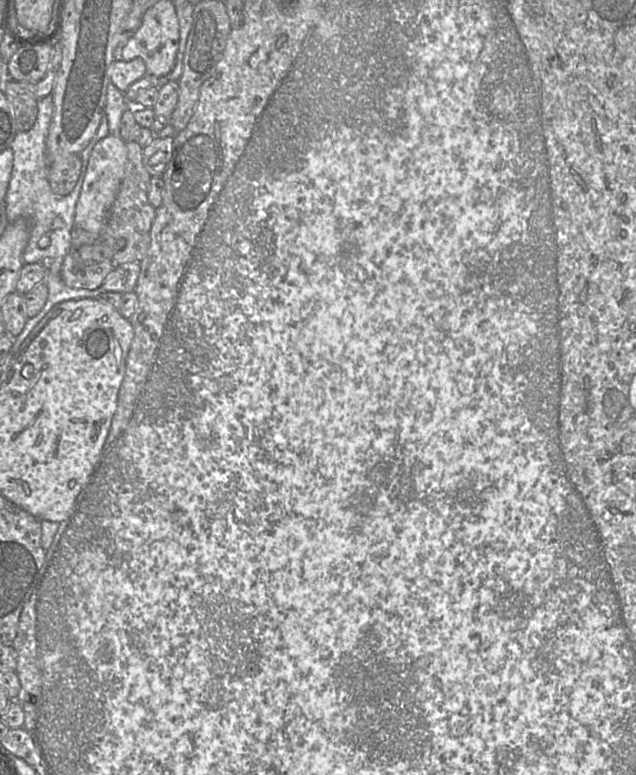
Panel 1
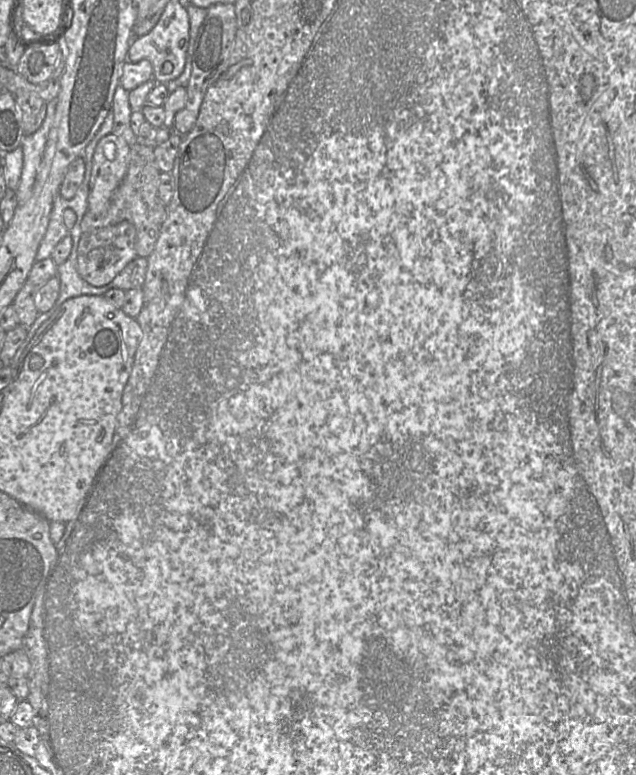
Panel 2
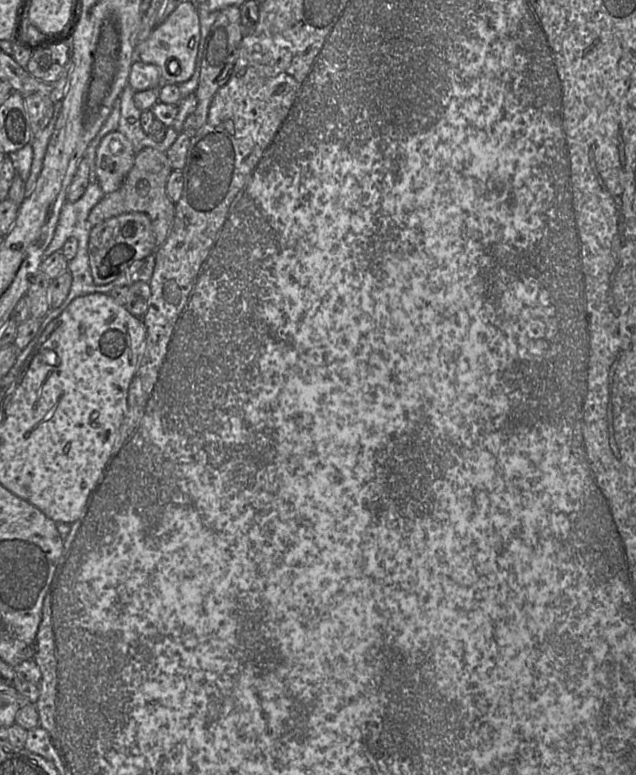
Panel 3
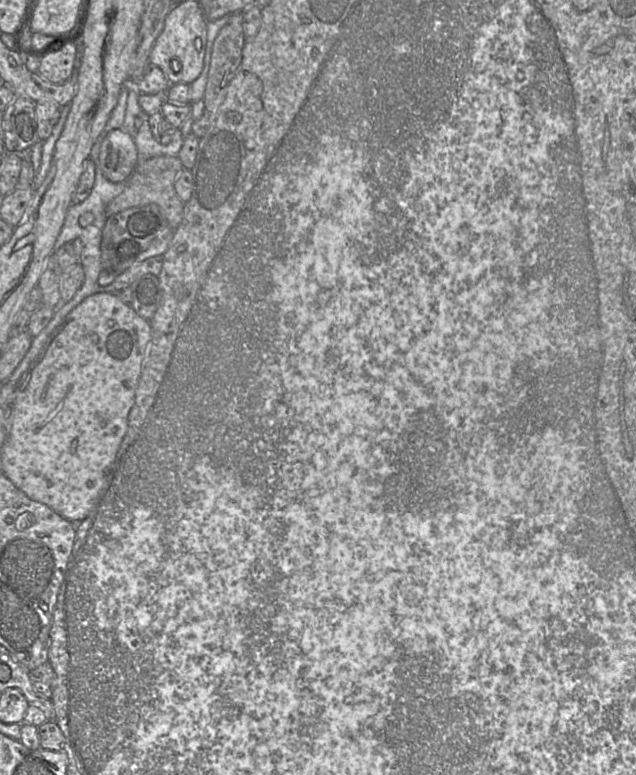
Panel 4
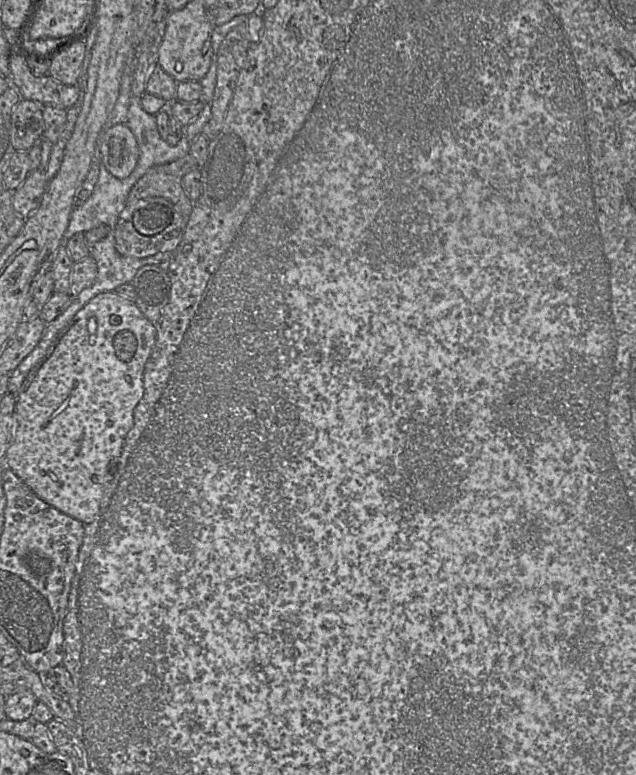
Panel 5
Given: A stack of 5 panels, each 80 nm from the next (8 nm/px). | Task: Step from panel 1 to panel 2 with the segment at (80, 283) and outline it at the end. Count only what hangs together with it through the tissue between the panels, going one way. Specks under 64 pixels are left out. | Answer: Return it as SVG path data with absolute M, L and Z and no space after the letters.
M129 221L83 233L78 244L77 271L92 286L109 284L131 261L138 258L135 249L137 231Z

